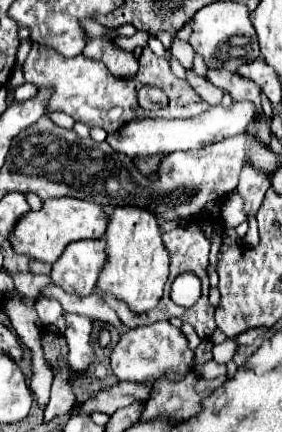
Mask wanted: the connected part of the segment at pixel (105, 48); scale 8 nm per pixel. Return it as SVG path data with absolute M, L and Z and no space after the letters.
M89 37L83 55L89 59L103 61L109 67L109 71L121 79L133 77L139 69L135 53L119 49L113 43L113 37Z

